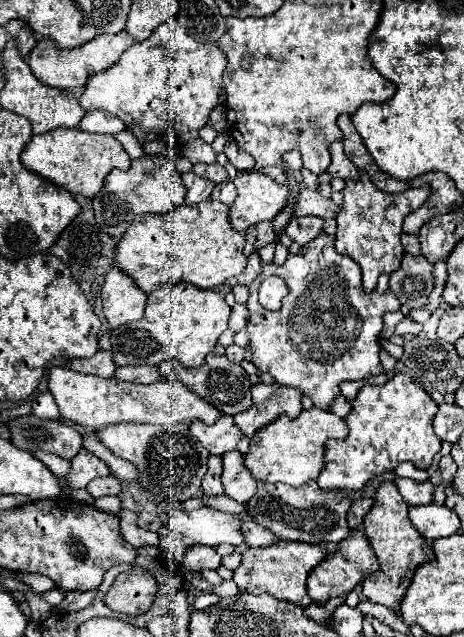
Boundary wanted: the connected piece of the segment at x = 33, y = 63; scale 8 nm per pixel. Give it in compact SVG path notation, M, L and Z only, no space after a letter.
M120 31L116 35L110 35L110 33L104 33L76 49L56 49L56 45L52 45L52 41L48 41L48 37L42 37L36 47L30 51L28 55L28 65L32 69L32 73L36 75L38 81L42 81L44 85L50 85L50 87L60 87L60 89L70 89L70 91L76 91L76 89L82 89L86 85L86 79L88 75L92 73L100 73L104 69L108 69L110 65L114 65L120 55L134 43L132 35L128 31Z

